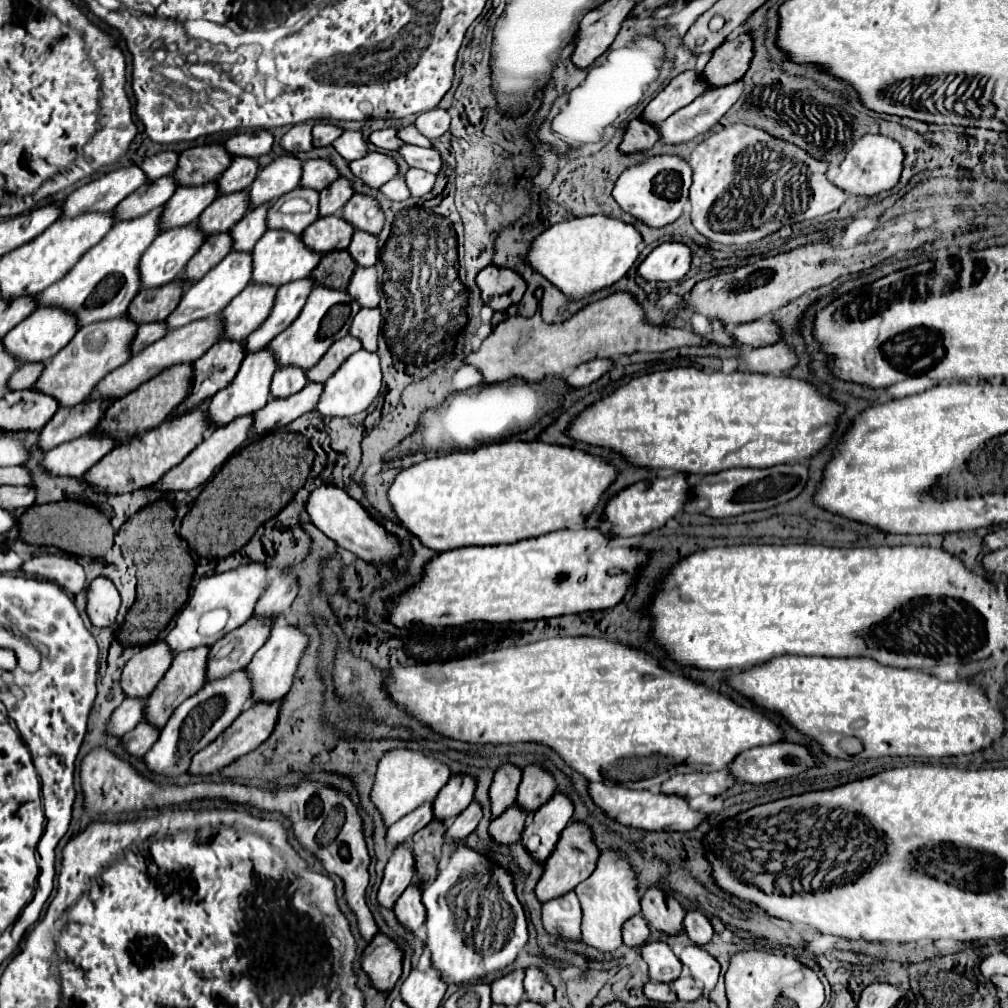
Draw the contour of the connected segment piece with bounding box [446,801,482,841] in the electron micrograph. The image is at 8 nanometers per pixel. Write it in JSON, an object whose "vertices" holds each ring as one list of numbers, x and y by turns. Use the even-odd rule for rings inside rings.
{"vertices":[[472,801,470,807,464,809,464,811,458,815,458,819,448,827,446,835,452,837,454,841,462,841,468,833,472,833,472,831,478,827,480,819,482,819,482,805,480,805,478,801]]}

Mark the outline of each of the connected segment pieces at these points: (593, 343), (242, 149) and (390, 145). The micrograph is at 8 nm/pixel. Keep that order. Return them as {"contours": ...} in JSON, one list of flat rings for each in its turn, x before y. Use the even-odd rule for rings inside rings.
{"contours":[[[616,291,604,299,592,301,562,323,544,323,540,315,534,317,510,317,498,323,488,339,482,341,480,349,466,357,466,363,478,367,484,375,484,383,506,381,512,377,522,377,528,381,540,381,546,375,566,377,580,363,592,361,594,357,620,357,638,351,668,351,684,345,712,343,718,347,732,347,736,339,728,335,726,327,712,319,712,333,698,335,688,327,660,327,646,321,644,307,626,291]],[[254,129,246,133,238,133,226,141,228,153,232,157,236,155,248,155,248,157,260,157,268,153,274,145,274,135,268,129]],[[392,127,374,131,374,133,370,135,370,143,378,145,378,147,382,147,382,149,386,149,386,151,398,151,398,149,404,145,404,141,398,137,398,131,392,129]]]}

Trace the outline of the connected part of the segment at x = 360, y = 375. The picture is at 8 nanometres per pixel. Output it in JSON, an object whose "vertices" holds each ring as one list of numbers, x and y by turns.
{"vertices":[[366,349,356,351,346,359,346,363,340,365,340,369,324,383,324,395,320,397,318,411,326,417,350,417,360,411,364,411,374,397,378,395,382,387,382,369,380,369,380,357,378,353,370,353]]}

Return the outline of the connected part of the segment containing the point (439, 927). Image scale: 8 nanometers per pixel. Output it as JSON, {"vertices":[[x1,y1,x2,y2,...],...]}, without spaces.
{"vertices":[[458,845,446,867,424,887,426,905,426,947,432,951,432,965,442,977,454,983,478,981,510,965,528,941,528,921,518,901,514,875,468,845]]}

